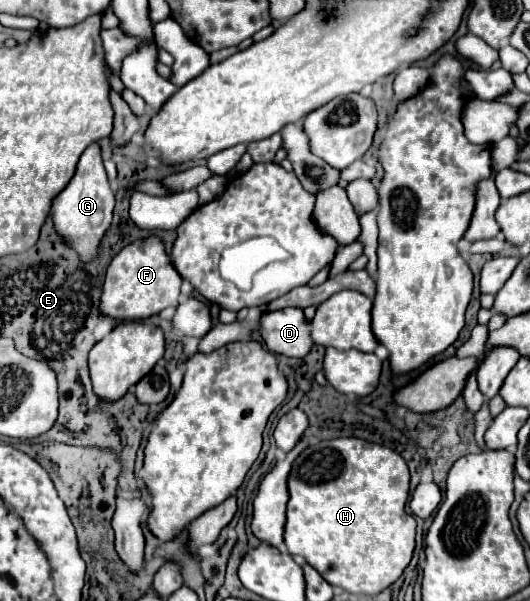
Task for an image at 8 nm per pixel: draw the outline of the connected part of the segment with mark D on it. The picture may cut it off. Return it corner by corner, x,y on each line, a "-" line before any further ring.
297,308
265,312
261,316
261,336
271,352
277,352
283,356
293,356
293,358
307,356
315,344
311,338
311,322
305,318
303,310
297,310

